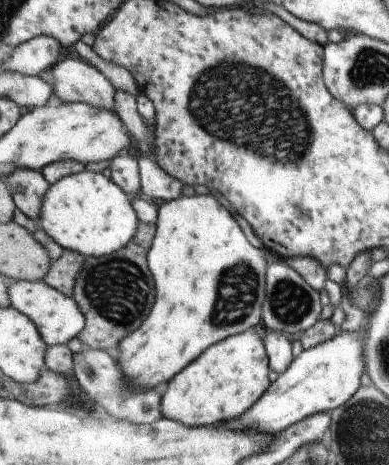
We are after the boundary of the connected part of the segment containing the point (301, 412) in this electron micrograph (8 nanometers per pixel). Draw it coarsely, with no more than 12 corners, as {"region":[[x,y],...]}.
{"region":[[363,328],[302,350],[227,426],[278,435],[360,386]]}

